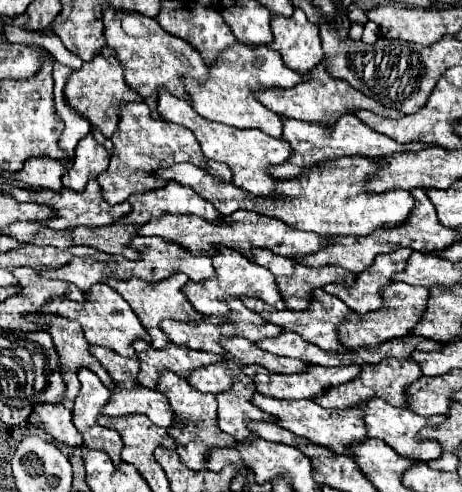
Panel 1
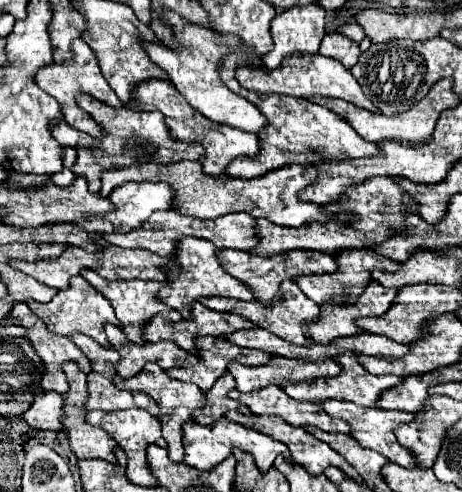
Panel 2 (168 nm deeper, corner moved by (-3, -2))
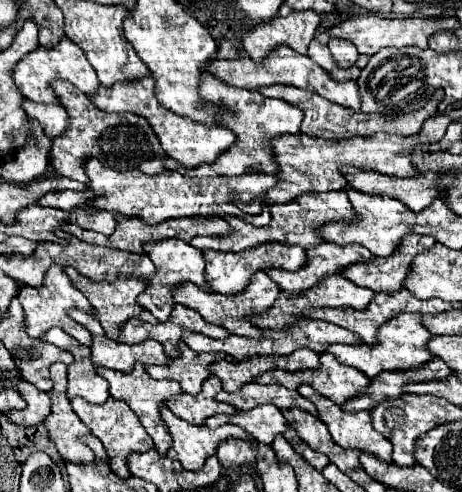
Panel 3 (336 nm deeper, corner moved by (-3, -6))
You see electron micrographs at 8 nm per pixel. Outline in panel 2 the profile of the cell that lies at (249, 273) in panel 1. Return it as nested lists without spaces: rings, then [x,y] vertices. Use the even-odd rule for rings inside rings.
[[[184,237],[178,241],[176,247],[176,257],[174,261],[180,265],[182,273],[174,273],[168,277],[168,285],[164,289],[158,291],[158,297],[174,307],[176,311],[182,313],[184,319],[190,319],[190,307],[192,303],[196,303],[202,297],[234,297],[234,299],[244,299],[244,301],[256,301],[250,287],[246,287],[246,283],[238,283],[238,279],[234,279],[230,273],[222,271],[222,265],[218,263],[216,257],[216,247],[210,241],[204,239],[194,239],[194,237]]]

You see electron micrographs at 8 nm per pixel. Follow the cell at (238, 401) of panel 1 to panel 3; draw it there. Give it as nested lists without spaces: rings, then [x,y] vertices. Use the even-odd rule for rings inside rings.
[[[210,375],[210,379],[206,379],[206,387],[202,387],[202,391],[198,395],[174,395],[174,399],[166,401],[166,407],[180,419],[192,423],[192,425],[204,425],[204,421],[212,415],[218,413],[236,413],[236,409],[232,405],[220,403],[214,399],[214,395],[222,391],[222,381],[214,375]]]

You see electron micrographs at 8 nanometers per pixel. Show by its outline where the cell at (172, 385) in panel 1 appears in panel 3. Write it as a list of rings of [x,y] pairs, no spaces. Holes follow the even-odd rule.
[[[142,363],[134,365],[134,371],[132,371],[132,373],[120,373],[120,371],[106,369],[106,367],[98,367],[96,373],[98,373],[100,377],[104,377],[104,379],[110,383],[110,395],[112,395],[114,399],[118,399],[118,401],[124,401],[124,403],[138,415],[138,419],[140,419],[142,427],[146,429],[146,433],[154,439],[154,445],[156,445],[158,453],[160,453],[160,455],[166,455],[166,451],[170,449],[172,439],[170,439],[168,427],[166,427],[166,425],[162,423],[162,419],[160,419],[158,407],[160,407],[162,403],[166,403],[166,399],[170,399],[172,395],[182,393],[180,385],[174,383],[174,381],[168,381],[168,379],[162,379],[162,381],[152,379],[152,377],[146,373],[146,369],[144,369]]]

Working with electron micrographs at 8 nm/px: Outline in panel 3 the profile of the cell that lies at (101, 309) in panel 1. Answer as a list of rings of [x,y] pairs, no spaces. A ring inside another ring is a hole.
[[[50,267],[50,271],[46,271],[46,279],[42,281],[42,287],[22,287],[22,291],[18,293],[18,299],[24,307],[24,331],[30,337],[40,337],[44,335],[44,331],[48,331],[50,327],[60,327],[64,329],[70,337],[74,337],[78,343],[90,347],[90,333],[76,321],[72,321],[68,317],[70,309],[80,309],[84,313],[92,313],[88,299],[70,283],[68,275],[62,271],[62,267]]]

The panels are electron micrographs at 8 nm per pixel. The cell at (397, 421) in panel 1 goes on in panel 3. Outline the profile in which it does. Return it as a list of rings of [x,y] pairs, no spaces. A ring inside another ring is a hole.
[[[302,383],[302,387],[298,387],[298,391],[314,403],[318,417],[328,427],[334,443],[338,443],[344,449],[368,451],[372,455],[378,455],[382,461],[390,463],[392,443],[382,433],[374,431],[368,411],[358,411],[358,413],[342,411],[342,407],[338,407],[336,403],[332,403],[330,399],[322,397],[322,395],[318,395],[306,383]]]

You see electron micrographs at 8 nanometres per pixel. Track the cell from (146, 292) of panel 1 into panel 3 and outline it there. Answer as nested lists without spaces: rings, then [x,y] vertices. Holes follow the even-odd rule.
[[[64,267],[64,271],[66,271],[66,275],[70,277],[70,281],[74,283],[74,287],[78,287],[78,291],[82,291],[82,293],[86,295],[86,299],[90,301],[90,305],[92,305],[92,309],[94,309],[92,317],[102,323],[102,329],[106,331],[106,337],[116,339],[116,337],[118,337],[118,327],[120,327],[124,321],[132,319],[132,317],[146,319],[146,317],[144,317],[144,315],[146,315],[146,309],[142,309],[142,307],[136,303],[138,295],[140,295],[140,293],[144,291],[144,287],[146,287],[144,281],[140,281],[140,279],[130,279],[130,277],[122,277],[122,279],[116,279],[116,281],[112,281],[112,283],[106,283],[106,281],[86,279],[84,275],[76,273],[74,267]]]

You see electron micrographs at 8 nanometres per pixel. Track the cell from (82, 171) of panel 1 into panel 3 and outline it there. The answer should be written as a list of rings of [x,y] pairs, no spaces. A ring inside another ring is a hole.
[[[26,99],[26,103],[22,103],[22,109],[26,111],[28,117],[36,119],[42,125],[44,133],[50,139],[54,139],[56,135],[64,133],[68,123],[70,123],[66,111],[58,103],[48,103],[46,105],[46,103],[34,103],[34,101]]]

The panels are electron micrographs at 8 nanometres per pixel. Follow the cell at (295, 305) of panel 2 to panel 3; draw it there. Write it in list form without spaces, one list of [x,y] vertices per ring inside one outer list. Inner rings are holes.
[[[258,271],[258,275],[254,275],[254,279],[250,279],[250,287],[246,287],[246,291],[242,291],[242,295],[218,295],[214,291],[202,291],[200,287],[192,287],[192,283],[184,283],[182,287],[178,287],[178,291],[174,291],[174,301],[198,311],[206,323],[220,325],[232,335],[260,339],[262,331],[250,323],[248,315],[254,311],[268,311],[272,307],[272,303],[276,301],[278,293],[280,293],[280,287],[264,271]]]

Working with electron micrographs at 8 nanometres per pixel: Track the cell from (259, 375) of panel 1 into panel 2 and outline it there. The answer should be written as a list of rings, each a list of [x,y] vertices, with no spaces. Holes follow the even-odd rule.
[[[276,357],[274,363],[260,365],[260,367],[246,367],[238,363],[230,363],[228,371],[236,379],[238,391],[260,391],[268,385],[284,385],[284,383],[310,383],[320,377],[330,379],[340,373],[336,361],[302,361],[302,359],[286,359]]]

